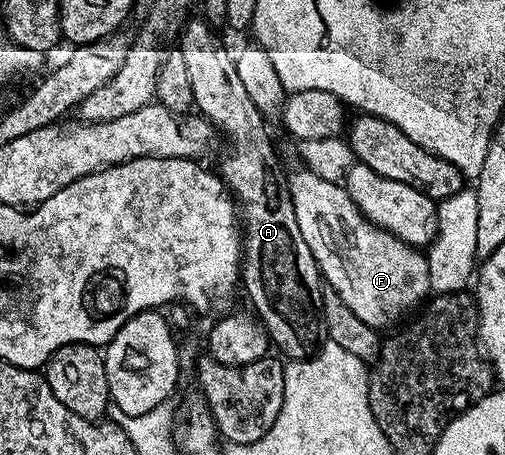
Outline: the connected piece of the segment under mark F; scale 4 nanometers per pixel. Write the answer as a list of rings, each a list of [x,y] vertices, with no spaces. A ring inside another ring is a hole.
[[[305,167],[298,169],[288,177],[291,200],[294,201],[294,215],[297,218],[298,229],[301,230],[306,245],[314,254],[315,263],[319,265],[325,284],[338,293],[342,301],[345,301],[346,305],[357,314],[358,319],[365,321],[366,325],[382,331],[385,330],[384,327],[396,322],[399,324],[402,321],[400,319],[414,307],[419,308],[431,292],[427,256],[421,250],[407,245],[390,232],[367,220],[352,201],[345,186],[326,181],[325,178],[310,173]]]

